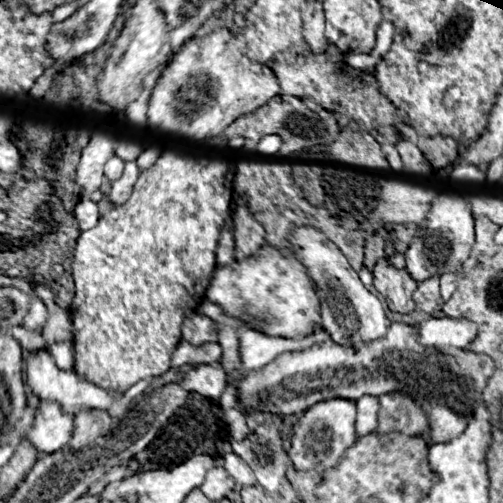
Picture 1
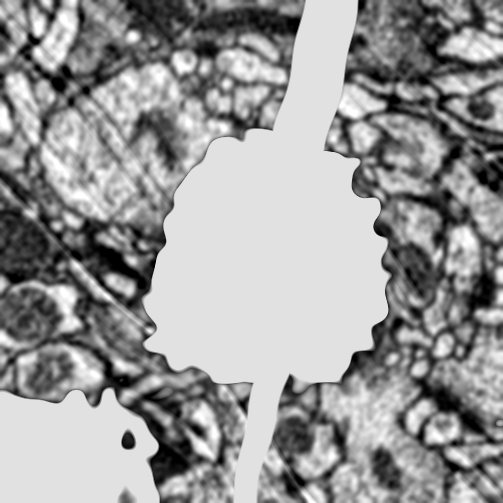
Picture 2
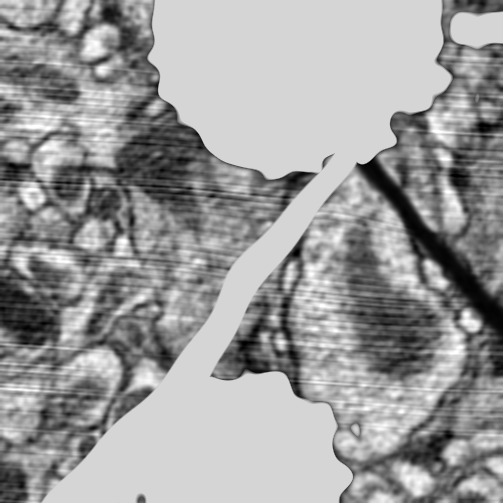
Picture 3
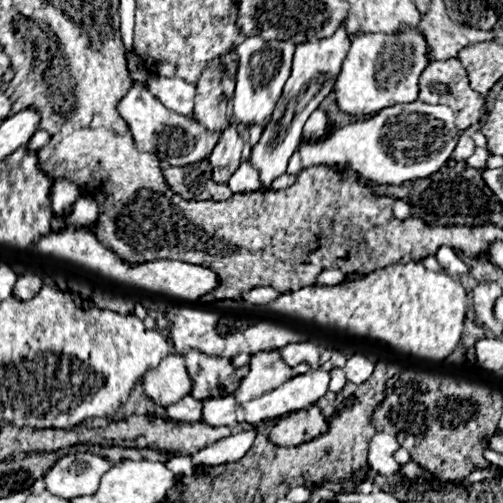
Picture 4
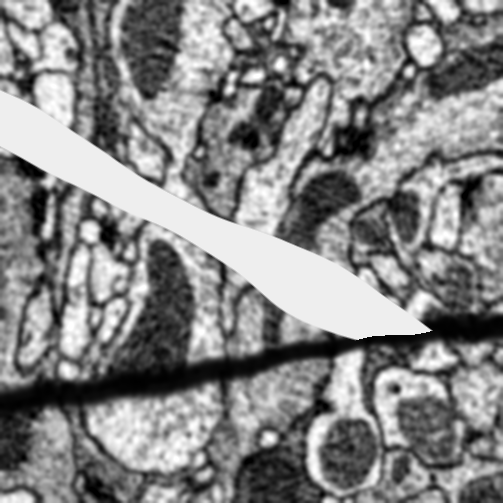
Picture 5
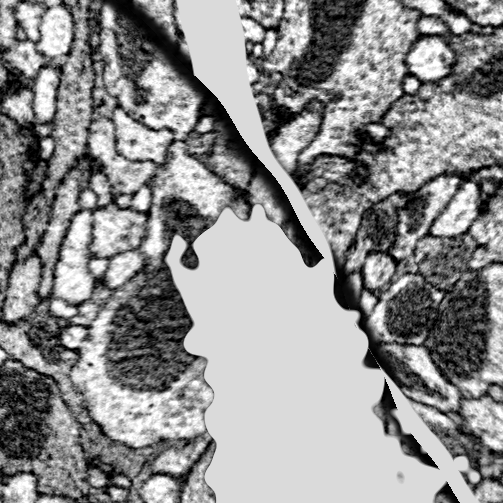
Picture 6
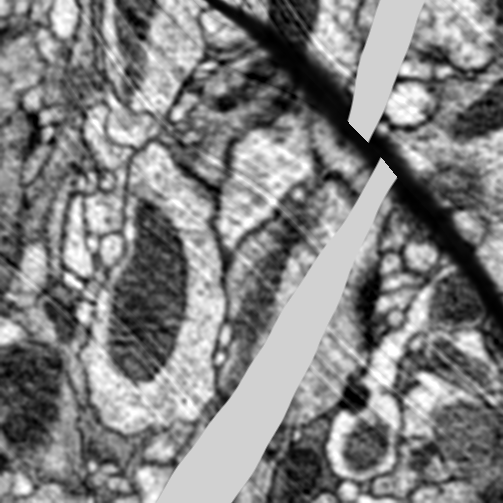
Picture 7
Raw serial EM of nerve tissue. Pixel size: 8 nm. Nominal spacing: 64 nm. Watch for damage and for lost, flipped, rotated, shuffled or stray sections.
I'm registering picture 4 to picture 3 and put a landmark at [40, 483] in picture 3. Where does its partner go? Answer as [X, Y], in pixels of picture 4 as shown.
[467, 44]

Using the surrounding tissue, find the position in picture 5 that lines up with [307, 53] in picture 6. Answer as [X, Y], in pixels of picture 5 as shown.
[320, 24]

